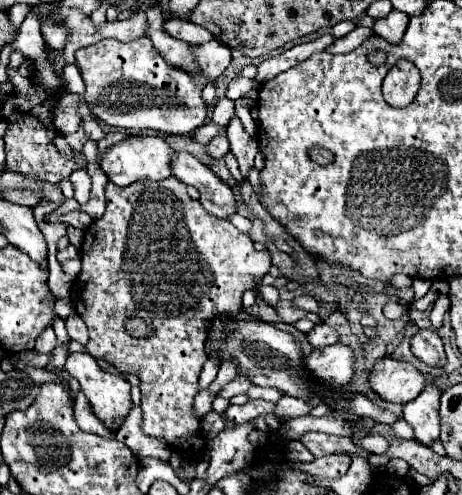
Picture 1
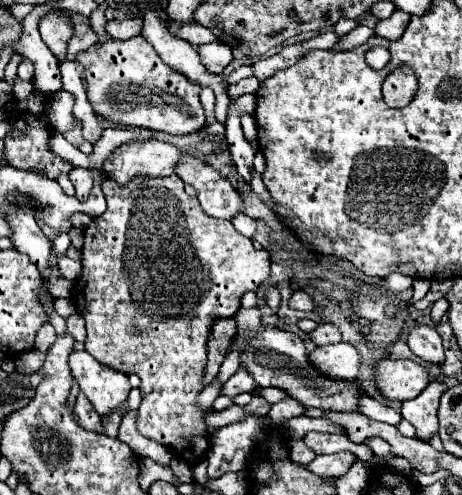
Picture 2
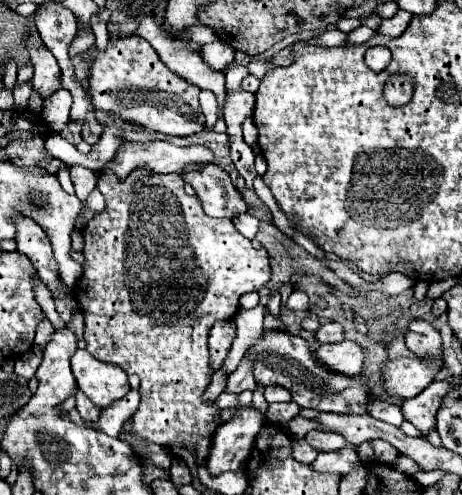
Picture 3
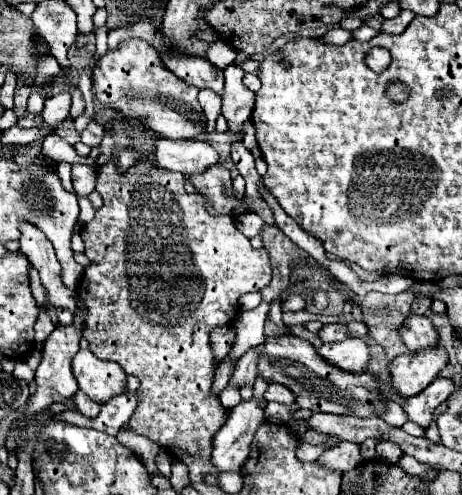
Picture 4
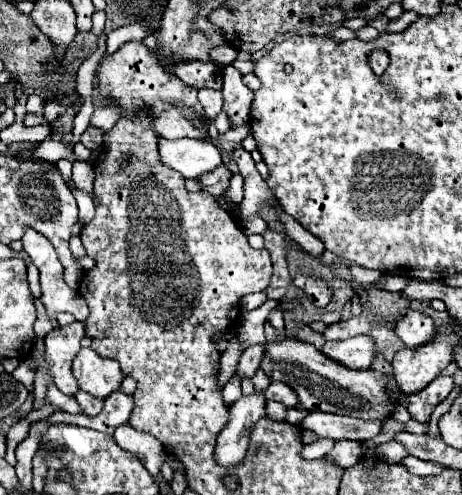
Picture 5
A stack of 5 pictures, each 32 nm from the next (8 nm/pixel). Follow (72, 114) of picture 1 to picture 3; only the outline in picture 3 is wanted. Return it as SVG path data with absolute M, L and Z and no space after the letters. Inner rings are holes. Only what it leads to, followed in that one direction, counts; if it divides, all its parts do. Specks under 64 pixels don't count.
M52 94L44 100L46 108L42 110L42 120L50 126L52 132L64 130L66 122L70 122L70 106L72 106L72 96L70 94Z

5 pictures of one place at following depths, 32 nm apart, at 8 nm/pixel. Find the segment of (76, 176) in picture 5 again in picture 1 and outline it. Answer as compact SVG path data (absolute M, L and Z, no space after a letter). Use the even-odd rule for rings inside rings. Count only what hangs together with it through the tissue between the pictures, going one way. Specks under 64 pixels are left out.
M78 168L70 174L70 182L74 184L74 198L84 204L88 202L88 196L90 196L90 188L92 188L92 180L90 180L90 174L86 172L86 168Z

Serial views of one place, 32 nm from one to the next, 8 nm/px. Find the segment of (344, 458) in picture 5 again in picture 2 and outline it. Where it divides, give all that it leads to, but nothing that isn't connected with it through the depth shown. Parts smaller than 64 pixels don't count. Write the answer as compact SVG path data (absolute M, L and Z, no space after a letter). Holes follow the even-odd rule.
M340 451L333 454L316 456L306 468L320 474L320 476L344 476L355 462L356 456L349 451Z

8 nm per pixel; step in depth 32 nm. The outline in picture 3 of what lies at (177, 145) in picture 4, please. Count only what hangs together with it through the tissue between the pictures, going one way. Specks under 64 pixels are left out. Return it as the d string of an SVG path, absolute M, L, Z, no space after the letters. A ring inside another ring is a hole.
M156 140L148 144L122 144L114 160L108 162L108 168L112 168L118 178L126 178L138 166L166 174L182 172L192 166L206 166L210 162L214 162L214 152L208 146L176 146L172 142Z

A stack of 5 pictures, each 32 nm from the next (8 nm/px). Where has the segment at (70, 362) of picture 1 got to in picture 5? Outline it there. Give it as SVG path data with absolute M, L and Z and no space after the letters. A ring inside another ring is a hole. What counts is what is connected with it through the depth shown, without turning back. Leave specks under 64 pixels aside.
M82 348L76 354L72 374L84 392L98 398L106 398L110 392L118 390L124 380L120 366L114 360L96 354L92 348Z

